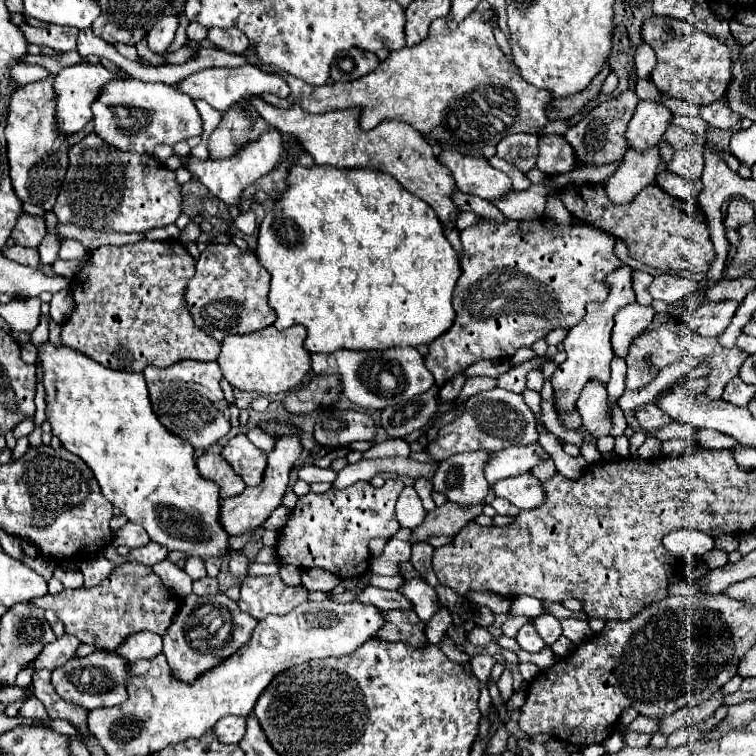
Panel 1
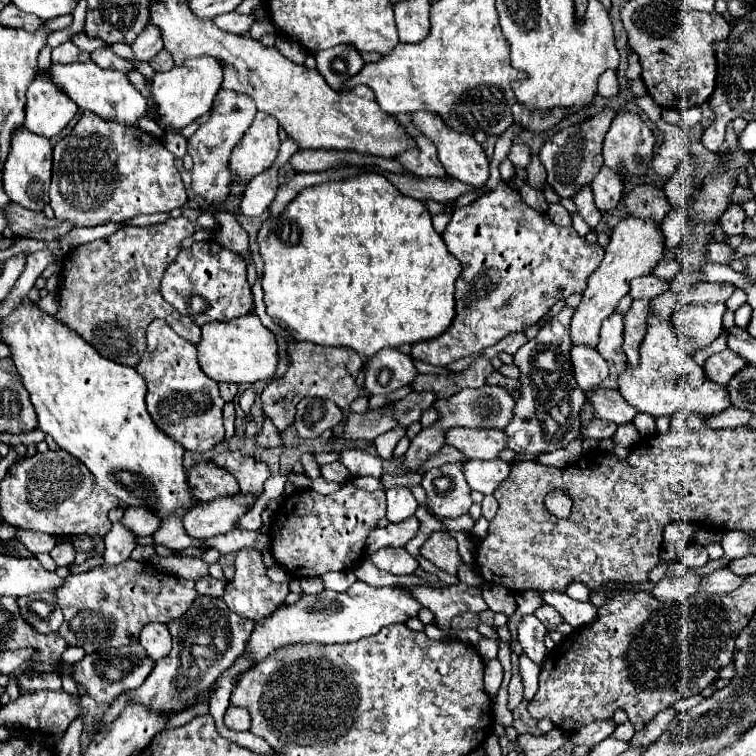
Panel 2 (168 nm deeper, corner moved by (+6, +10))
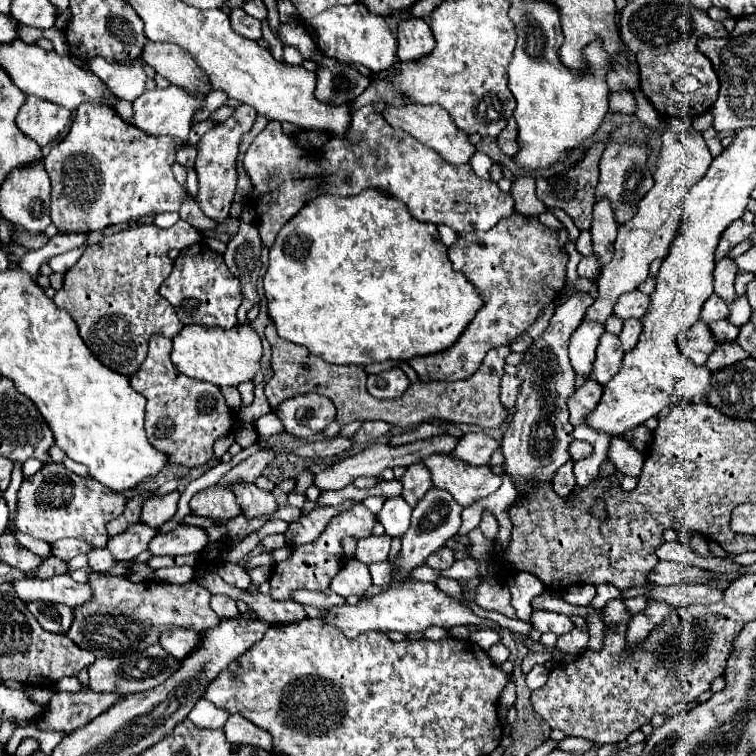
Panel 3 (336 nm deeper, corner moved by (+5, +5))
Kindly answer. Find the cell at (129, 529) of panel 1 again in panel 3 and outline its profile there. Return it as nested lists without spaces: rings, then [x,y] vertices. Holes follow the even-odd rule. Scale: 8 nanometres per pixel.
[[[172,491],[168,495],[156,495],[152,499],[148,499],[144,503],[144,509],[142,509],[142,517],[140,521],[148,523],[150,527],[154,529],[160,529],[166,521],[170,521],[174,515],[176,515],[176,505],[178,505],[178,499],[180,499],[180,493]]]

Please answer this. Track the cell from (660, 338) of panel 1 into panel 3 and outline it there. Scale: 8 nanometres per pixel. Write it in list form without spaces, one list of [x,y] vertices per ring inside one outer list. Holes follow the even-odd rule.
[[[626,319],[624,321],[624,327],[620,331],[620,341],[622,341],[622,347],[624,351],[630,351],[634,349],[634,345],[638,343],[638,337],[640,337],[640,331],[642,331],[642,325],[640,325],[640,319]]]

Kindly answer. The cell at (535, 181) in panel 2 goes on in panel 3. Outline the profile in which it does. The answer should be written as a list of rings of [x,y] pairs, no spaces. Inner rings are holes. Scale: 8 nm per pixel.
[[[520,177],[512,183],[510,195],[516,203],[516,213],[520,213],[524,217],[538,217],[540,213],[546,211],[544,203],[540,203],[540,199],[536,199],[534,189],[536,189],[534,179],[530,179],[530,177]]]

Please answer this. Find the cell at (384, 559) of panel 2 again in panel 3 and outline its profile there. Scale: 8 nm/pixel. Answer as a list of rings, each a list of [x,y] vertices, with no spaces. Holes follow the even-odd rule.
[[[382,561],[382,563],[376,563],[370,567],[370,573],[372,573],[372,583],[376,587],[384,587],[384,585],[390,585],[392,581],[392,571],[394,571],[394,565],[390,561]]]

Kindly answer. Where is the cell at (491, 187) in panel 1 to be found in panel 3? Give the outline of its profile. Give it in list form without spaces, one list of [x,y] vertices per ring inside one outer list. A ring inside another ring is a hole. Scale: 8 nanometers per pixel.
[[[408,103],[408,105],[402,105],[402,107],[386,105],[386,109],[384,109],[382,115],[384,115],[384,119],[386,119],[388,125],[398,127],[398,129],[404,129],[406,133],[414,135],[414,139],[418,139],[422,145],[432,147],[434,151],[438,151],[452,165],[468,163],[470,157],[476,151],[476,147],[468,141],[468,135],[464,131],[456,129],[452,117],[440,105],[418,105],[418,103]]]

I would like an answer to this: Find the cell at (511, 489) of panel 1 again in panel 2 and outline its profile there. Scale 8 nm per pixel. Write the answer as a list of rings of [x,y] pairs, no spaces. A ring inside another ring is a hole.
[[[469,460],[465,464],[465,478],[471,490],[481,494],[493,494],[511,472],[511,464],[505,460]]]

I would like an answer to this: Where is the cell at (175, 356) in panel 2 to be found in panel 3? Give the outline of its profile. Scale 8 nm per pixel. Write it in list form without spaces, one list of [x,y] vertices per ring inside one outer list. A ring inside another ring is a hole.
[[[154,335],[150,349],[138,373],[130,377],[134,391],[146,397],[146,435],[148,441],[168,457],[170,463],[182,467],[200,467],[212,459],[212,445],[218,437],[228,435],[236,427],[234,411],[226,405],[220,389],[212,383],[184,377],[170,361],[172,339]]]

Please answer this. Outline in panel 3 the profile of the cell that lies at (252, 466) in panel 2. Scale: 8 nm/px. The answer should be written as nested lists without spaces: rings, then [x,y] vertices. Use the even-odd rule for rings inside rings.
[[[254,483],[250,485],[232,485],[232,493],[236,495],[238,505],[242,507],[244,517],[264,517],[278,511],[278,503],[274,501],[272,493],[258,489]]]

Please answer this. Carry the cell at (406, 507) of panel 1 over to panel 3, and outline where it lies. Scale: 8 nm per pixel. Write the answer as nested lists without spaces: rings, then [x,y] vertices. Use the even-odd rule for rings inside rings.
[[[392,497],[386,499],[382,511],[378,513],[378,523],[384,525],[386,535],[402,537],[410,527],[410,515],[412,515],[412,507],[406,505],[402,497]]]

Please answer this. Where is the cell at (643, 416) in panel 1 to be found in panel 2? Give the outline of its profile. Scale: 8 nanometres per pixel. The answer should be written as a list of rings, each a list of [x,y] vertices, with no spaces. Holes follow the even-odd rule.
[[[595,390],[587,394],[595,406],[597,418],[611,420],[615,424],[631,422],[639,412],[621,396],[619,390]]]

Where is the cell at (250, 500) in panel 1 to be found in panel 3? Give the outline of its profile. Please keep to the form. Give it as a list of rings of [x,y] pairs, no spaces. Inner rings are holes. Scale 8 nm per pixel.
[[[178,525],[170,533],[158,533],[150,541],[148,551],[152,555],[188,555],[188,553],[200,553],[206,545],[208,537],[204,529]]]

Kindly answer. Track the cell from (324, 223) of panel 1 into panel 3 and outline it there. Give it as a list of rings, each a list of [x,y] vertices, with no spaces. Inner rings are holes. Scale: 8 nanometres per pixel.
[[[366,189],[364,193],[352,195],[352,197],[320,195],[310,203],[306,203],[304,209],[300,209],[300,213],[292,217],[288,225],[282,227],[274,247],[270,249],[270,265],[268,265],[268,271],[264,273],[264,293],[268,299],[268,315],[276,323],[278,335],[294,345],[302,345],[310,349],[310,353],[334,365],[370,365],[370,363],[380,363],[388,359],[408,361],[418,355],[440,353],[456,343],[456,339],[462,335],[466,325],[484,307],[484,301],[476,291],[476,287],[464,277],[464,273],[452,269],[452,263],[448,259],[448,247],[440,241],[436,225],[422,223],[410,217],[410,213],[406,213],[406,205],[402,205],[396,199],[390,199],[388,195],[384,197],[378,189]]]

